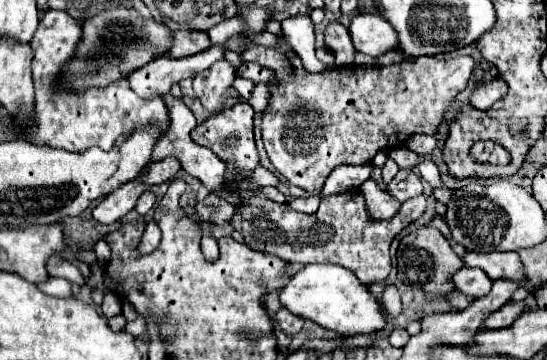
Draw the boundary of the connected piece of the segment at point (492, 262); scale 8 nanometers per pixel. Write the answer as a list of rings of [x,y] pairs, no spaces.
[[[467,252],[463,256],[465,266],[477,266],[481,268],[491,280],[497,278],[509,278],[517,282],[519,286],[525,286],[525,276],[523,276],[523,264],[519,260],[517,252]]]

